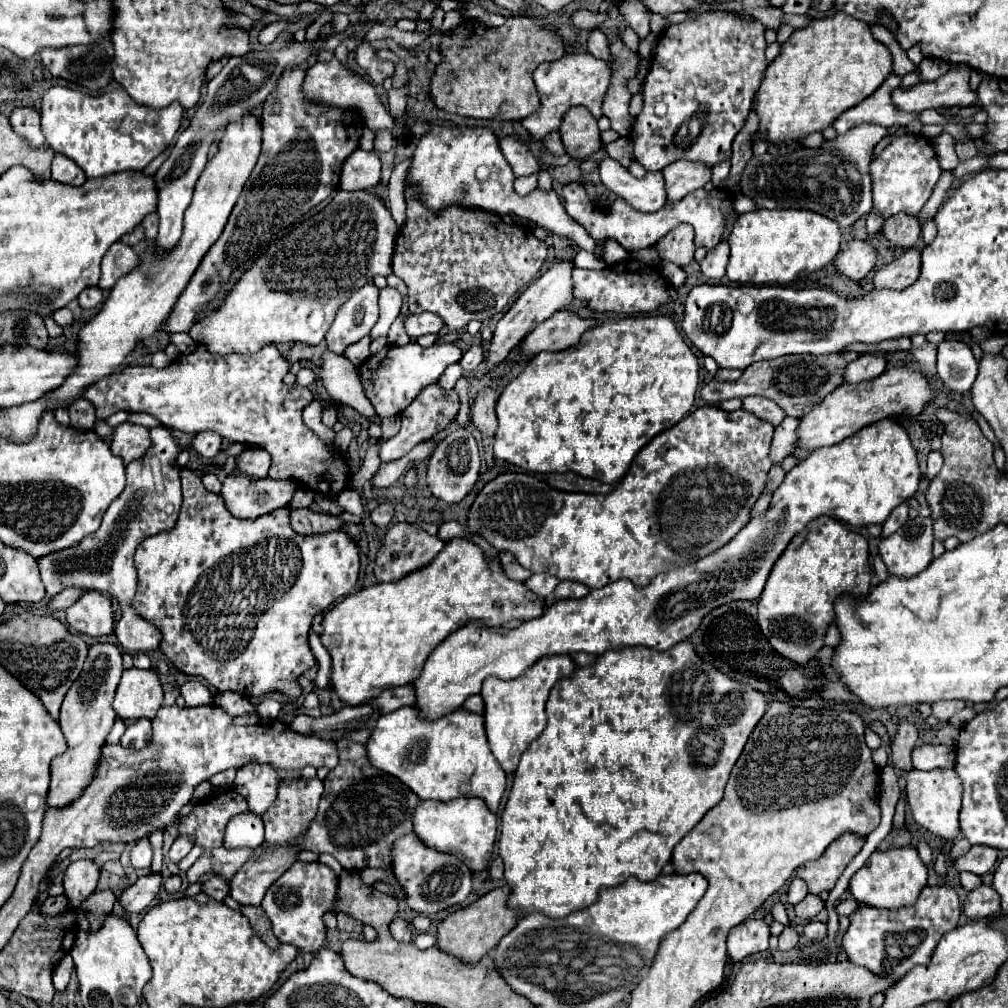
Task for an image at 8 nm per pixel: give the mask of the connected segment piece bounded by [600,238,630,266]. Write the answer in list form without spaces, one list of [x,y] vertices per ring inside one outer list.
[[[606,238],[606,242],[604,242],[604,248],[600,250],[600,254],[602,254],[602,258],[604,258],[604,262],[606,262],[608,266],[610,266],[610,264],[624,262],[624,260],[630,256],[618,242],[608,240],[608,238]]]

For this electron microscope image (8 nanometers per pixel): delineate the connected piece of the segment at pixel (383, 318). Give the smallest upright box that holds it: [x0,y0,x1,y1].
[370,286,402,340]

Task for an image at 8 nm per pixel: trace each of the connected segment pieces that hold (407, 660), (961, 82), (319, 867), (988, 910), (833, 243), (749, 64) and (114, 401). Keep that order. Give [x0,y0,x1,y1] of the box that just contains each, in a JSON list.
[[320,538,544,704],[892,64,978,112],[262,862,338,952],[964,884,1000,920],[726,210,840,286],[630,10,768,172],[84,344,350,496]]

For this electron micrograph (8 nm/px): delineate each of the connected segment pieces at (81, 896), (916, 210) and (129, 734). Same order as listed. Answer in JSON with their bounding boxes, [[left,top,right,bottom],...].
[[64,860,98,910],[870,134,942,216],[120,718,152,750]]

